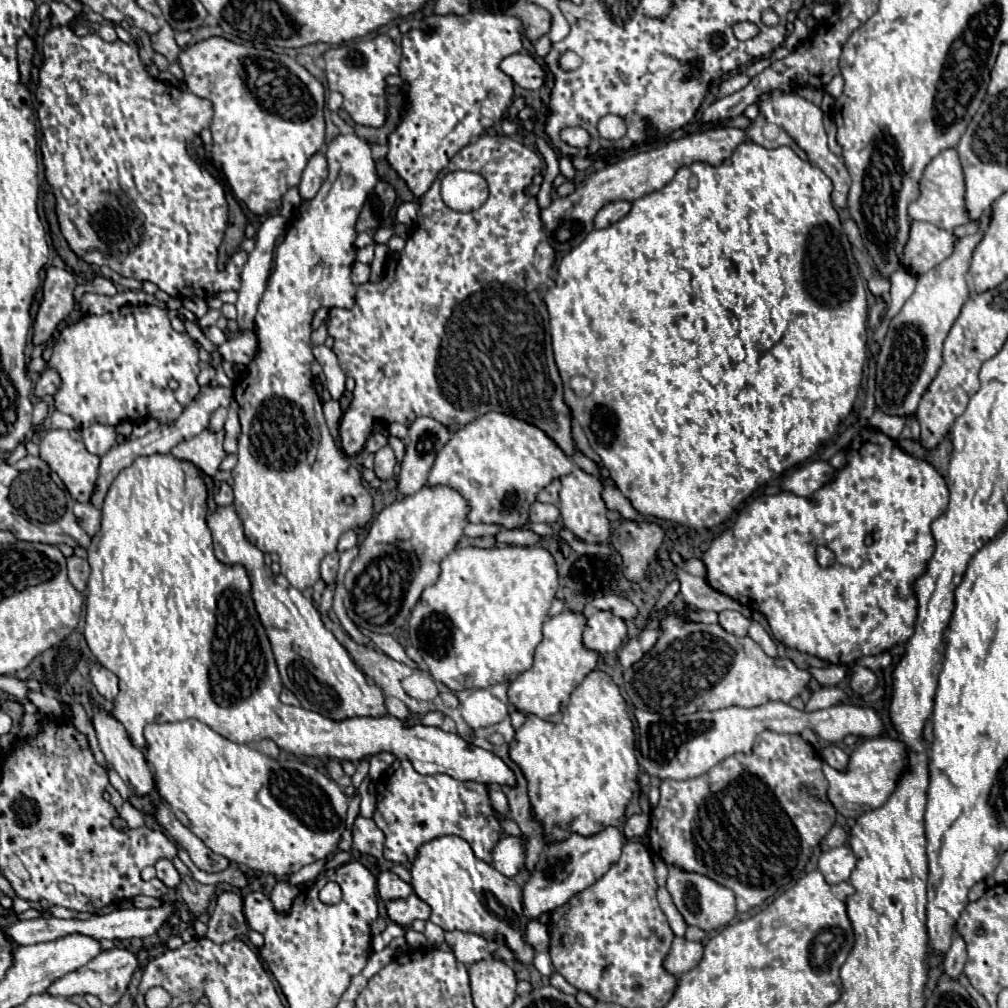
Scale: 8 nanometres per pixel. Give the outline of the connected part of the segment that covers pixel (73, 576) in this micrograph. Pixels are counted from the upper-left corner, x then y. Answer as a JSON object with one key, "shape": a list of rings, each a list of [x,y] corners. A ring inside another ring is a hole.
{"shape":[[[70,557],[68,559],[68,579],[70,583],[78,589],[78,591],[86,591],[86,583],[88,583],[88,577],[90,577],[90,565],[86,559],[80,559],[80,557]]]}

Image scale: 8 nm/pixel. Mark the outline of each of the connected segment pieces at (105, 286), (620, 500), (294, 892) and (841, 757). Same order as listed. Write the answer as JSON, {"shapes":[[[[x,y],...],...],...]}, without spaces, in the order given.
{"shapes":[[[[97,275],[92,281],[86,282],[86,285],[78,285],[76,291],[74,291],[74,295],[76,295],[76,309],[78,309],[78,299],[80,299],[80,295],[86,292],[113,296],[113,282]]],[[[608,481],[604,485],[604,493],[602,493],[604,501],[606,501],[606,507],[608,509],[618,509],[622,513],[622,517],[626,519],[632,519],[632,521],[642,521],[644,517],[638,515],[638,511],[628,503],[628,499],[624,499],[624,495],[620,495],[620,491],[616,489],[616,485],[612,481]]],[[[278,881],[276,887],[270,893],[270,899],[272,899],[276,911],[282,913],[282,915],[286,915],[290,911],[290,907],[292,907],[292,901],[298,897],[298,893],[300,893],[298,887],[288,885],[286,881]]],[[[836,745],[824,747],[824,749],[820,751],[820,755],[822,755],[822,759],[824,759],[830,767],[834,767],[834,769],[844,769],[846,763],[848,763],[846,753],[844,753],[840,747],[836,747]]]]}

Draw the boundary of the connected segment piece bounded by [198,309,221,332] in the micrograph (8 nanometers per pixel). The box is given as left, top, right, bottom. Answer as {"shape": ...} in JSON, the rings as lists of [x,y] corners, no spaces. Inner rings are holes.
{"shape":[[[210,309],[201,319],[198,320],[200,329],[205,332],[208,327],[215,325],[221,316],[220,310]]]}

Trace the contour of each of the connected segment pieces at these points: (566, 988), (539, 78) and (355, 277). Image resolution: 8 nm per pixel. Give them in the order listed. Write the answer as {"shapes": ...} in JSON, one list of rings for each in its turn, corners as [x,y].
{"shapes":[[[[554,973],[554,975],[550,977],[550,985],[554,985],[556,989],[560,989],[560,991],[564,991],[564,993],[570,993],[570,995],[576,995],[576,993],[578,993],[578,989],[574,989],[560,973]]],[[[526,53],[510,55],[500,63],[500,69],[510,75],[512,81],[522,89],[540,89],[546,83],[544,67]]],[[[354,263],[352,267],[352,283],[354,285],[362,285],[370,279],[370,265],[364,265],[364,263]]]]}

